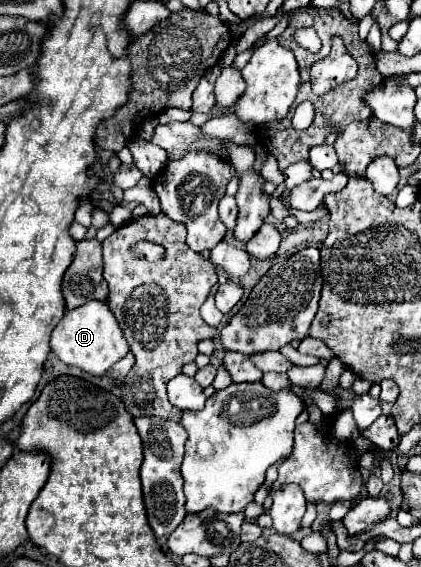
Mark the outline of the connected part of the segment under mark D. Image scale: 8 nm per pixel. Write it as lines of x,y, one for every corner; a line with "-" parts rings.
104,301
86,303
74,311
66,311
52,331
50,347
60,361
74,365
90,375
104,375
116,361
120,361
130,349
122,335
122,329

